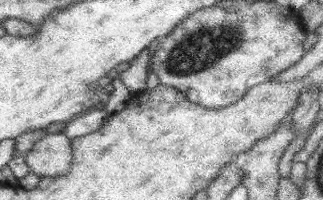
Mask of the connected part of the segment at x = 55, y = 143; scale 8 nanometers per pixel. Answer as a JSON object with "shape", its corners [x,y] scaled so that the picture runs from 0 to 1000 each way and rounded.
{"shape":[[[195,665],[146,670],[74,775],[80,825],[118,885],[180,885],[214,870],[226,755],[220,700]]]}

